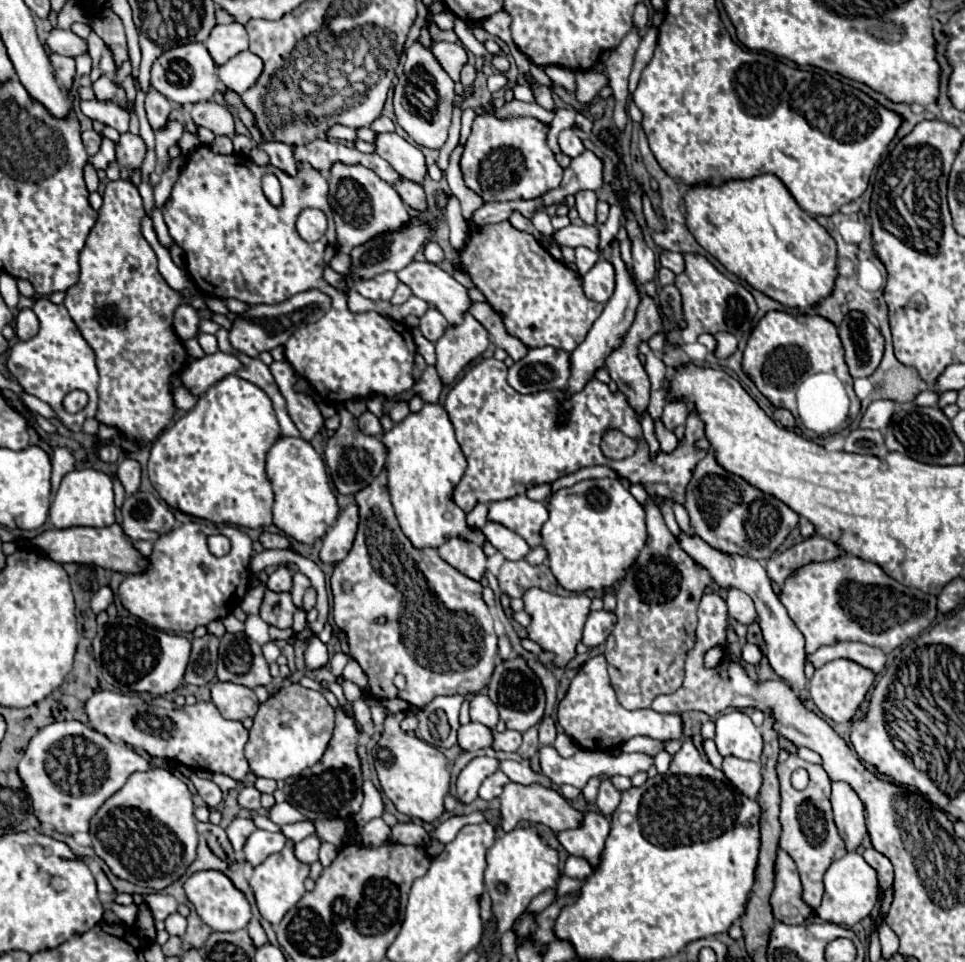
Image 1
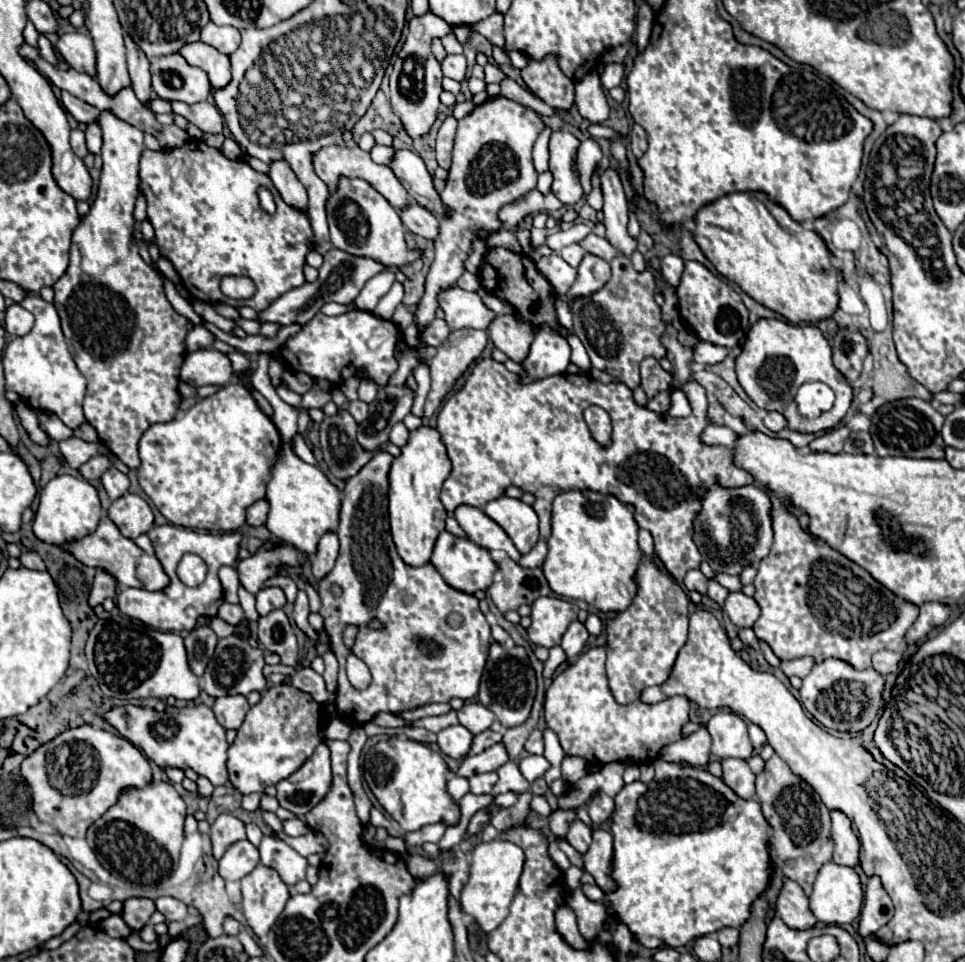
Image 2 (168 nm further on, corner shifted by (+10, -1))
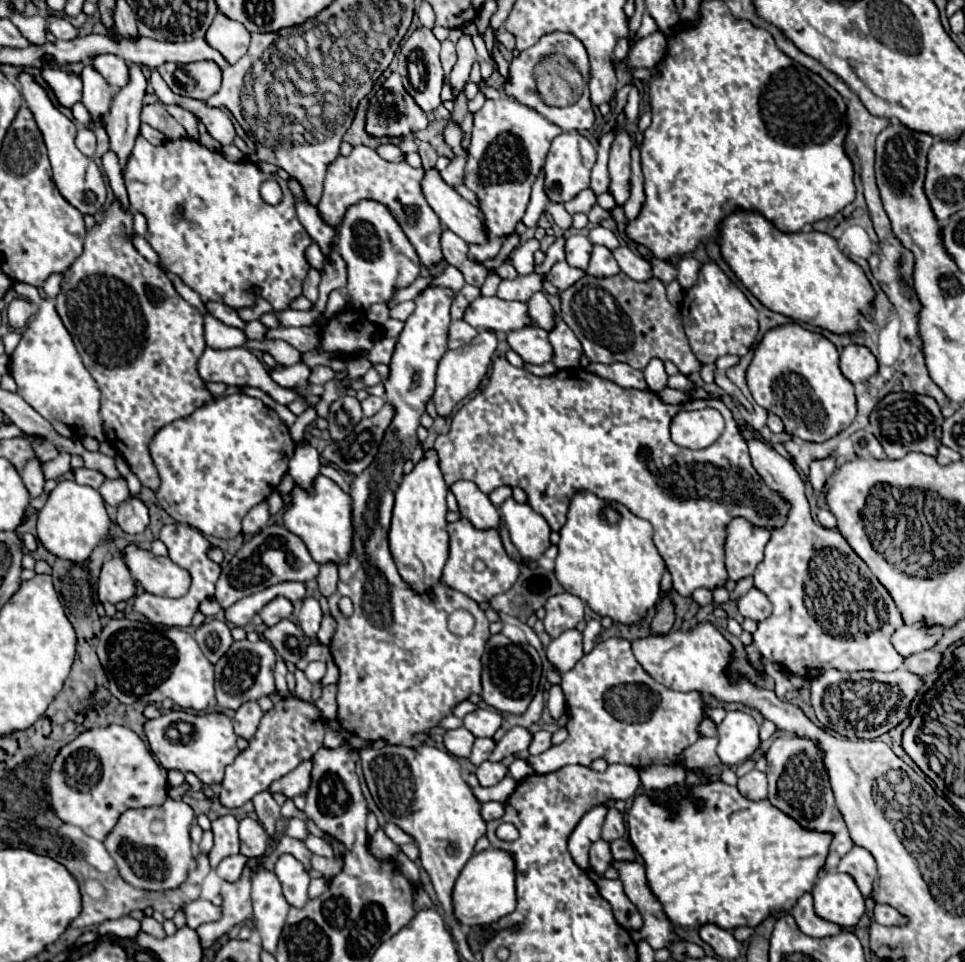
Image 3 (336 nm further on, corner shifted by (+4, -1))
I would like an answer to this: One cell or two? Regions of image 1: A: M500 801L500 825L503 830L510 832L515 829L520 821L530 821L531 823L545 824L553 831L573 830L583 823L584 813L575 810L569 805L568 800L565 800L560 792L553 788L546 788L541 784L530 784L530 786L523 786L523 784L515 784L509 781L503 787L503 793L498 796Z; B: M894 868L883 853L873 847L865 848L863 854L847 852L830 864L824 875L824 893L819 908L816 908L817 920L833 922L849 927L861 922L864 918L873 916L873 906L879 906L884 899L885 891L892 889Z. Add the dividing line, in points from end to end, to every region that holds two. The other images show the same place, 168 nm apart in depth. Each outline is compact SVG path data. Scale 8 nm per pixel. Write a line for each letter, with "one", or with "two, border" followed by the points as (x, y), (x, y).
A: one
B: two, border (862, 855), (866, 863), (875, 872), (879, 897), (881, 899)

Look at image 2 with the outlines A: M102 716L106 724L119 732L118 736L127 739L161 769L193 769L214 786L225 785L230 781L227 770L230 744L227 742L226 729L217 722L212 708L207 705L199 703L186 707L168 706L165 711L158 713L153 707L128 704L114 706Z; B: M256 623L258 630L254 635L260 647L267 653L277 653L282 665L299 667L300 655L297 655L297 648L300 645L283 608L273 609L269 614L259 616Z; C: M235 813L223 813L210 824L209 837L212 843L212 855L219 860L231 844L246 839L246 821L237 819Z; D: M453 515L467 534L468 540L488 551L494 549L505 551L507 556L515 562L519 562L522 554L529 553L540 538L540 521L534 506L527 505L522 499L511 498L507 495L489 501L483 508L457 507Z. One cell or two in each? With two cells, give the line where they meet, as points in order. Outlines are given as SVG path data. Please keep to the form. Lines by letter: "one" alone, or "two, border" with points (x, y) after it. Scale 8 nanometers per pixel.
A: one
B: one
C: one
D: two, border (482, 508), (510, 538), (521, 554)

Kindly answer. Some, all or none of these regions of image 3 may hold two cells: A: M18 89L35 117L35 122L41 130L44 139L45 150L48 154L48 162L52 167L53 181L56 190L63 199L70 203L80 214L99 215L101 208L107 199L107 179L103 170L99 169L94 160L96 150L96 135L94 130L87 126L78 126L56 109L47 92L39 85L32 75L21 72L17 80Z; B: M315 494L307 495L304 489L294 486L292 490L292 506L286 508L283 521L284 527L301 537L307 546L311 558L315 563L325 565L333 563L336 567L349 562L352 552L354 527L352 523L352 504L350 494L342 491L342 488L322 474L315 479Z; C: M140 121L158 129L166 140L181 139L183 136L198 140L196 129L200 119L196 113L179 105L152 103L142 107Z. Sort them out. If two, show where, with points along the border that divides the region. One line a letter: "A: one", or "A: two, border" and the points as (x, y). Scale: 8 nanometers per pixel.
A: two, border (79, 127), (75, 133), (74, 144), (86, 156), (93, 158)
B: one
C: two, border (166, 105), (166, 110), (179, 123), (188, 136)

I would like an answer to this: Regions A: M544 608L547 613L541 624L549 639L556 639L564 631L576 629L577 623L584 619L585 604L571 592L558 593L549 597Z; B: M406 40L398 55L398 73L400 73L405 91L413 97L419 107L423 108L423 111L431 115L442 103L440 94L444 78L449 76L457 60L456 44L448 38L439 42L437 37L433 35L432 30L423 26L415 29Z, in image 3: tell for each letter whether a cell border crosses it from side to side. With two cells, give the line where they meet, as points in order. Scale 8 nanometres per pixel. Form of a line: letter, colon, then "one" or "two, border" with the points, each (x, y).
A: one
B: two, border (440, 42), (439, 60), (446, 75)

